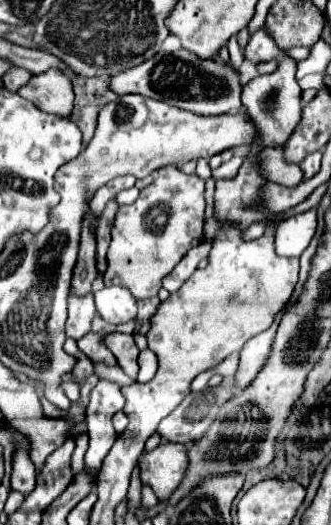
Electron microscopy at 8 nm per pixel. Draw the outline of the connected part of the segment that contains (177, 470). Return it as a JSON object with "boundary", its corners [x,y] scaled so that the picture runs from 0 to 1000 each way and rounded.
{"boundary":[[[486,844],[462,859],[426,867],[420,890],[426,916],[462,928],[480,954],[498,954],[559,905],[565,855],[535,844]]]}

